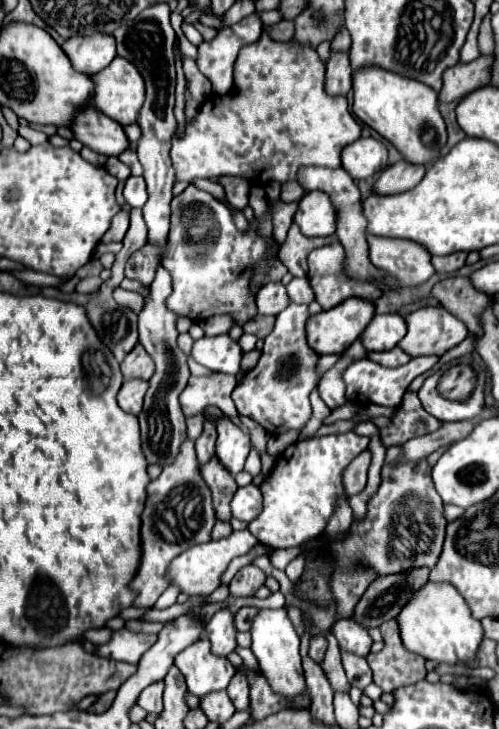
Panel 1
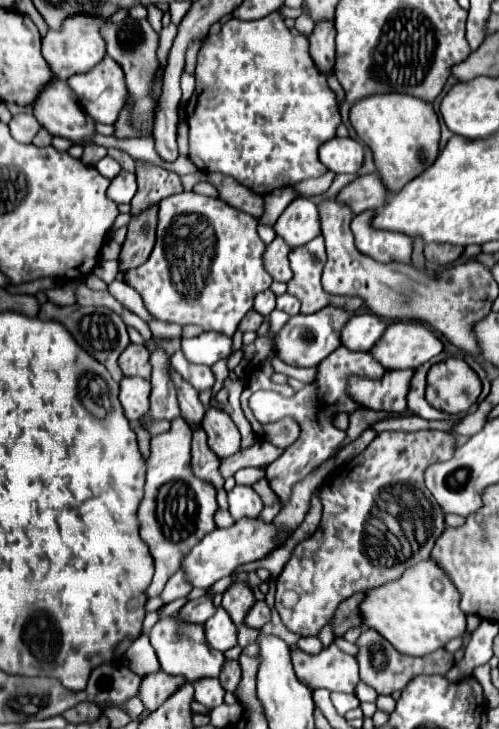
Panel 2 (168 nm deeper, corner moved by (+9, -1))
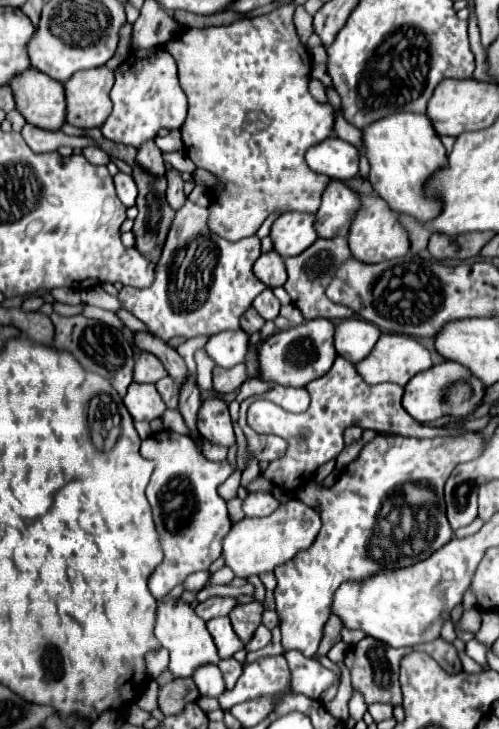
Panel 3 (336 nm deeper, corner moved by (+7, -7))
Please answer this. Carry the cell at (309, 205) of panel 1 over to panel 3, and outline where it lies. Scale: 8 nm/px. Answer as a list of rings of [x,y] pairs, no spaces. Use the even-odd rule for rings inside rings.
[[[300,212],[280,214],[270,228],[274,252],[278,252],[282,258],[298,256],[300,252],[304,252],[318,238],[312,226],[312,218],[314,214]]]

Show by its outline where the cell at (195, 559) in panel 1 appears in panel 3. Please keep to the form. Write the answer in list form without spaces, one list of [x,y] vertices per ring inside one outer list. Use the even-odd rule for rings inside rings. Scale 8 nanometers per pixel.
[[[290,500],[270,516],[242,518],[240,522],[236,522],[222,542],[222,554],[236,576],[246,578],[250,574],[262,574],[274,570],[282,562],[292,560],[300,550],[308,550],[308,546],[312,546],[312,542],[316,540],[320,526],[322,522],[314,508],[306,506],[300,500]]]

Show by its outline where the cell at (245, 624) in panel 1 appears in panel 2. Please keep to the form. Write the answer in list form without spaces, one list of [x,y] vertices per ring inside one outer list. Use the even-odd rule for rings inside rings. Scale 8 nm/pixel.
[[[256,602],[256,604],[250,608],[250,612],[246,614],[244,624],[246,624],[248,628],[260,630],[268,620],[270,620],[270,608],[266,606],[266,602]]]

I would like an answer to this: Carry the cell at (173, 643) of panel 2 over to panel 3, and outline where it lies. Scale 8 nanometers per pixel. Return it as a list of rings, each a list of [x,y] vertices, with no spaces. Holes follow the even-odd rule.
[[[168,598],[158,602],[156,610],[156,626],[154,636],[170,652],[170,666],[168,670],[174,676],[192,676],[192,672],[202,664],[218,664],[220,656],[216,652],[216,646],[212,642],[210,632],[206,630],[206,622],[194,612],[194,608],[184,602],[182,598]]]

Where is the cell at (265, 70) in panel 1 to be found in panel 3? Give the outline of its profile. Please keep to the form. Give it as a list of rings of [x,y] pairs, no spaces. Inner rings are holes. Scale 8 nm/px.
[[[288,4],[288,6],[280,6],[278,10],[266,14],[266,16],[256,16],[256,18],[244,18],[244,20],[238,20],[234,24],[228,24],[228,26],[212,26],[212,28],[186,28],[182,30],[180,34],[176,34],[176,38],[172,38],[170,42],[164,44],[164,50],[168,50],[172,54],[172,58],[176,60],[176,66],[178,66],[178,82],[188,98],[188,114],[186,114],[186,120],[184,120],[184,126],[180,126],[180,132],[182,132],[182,142],[184,142],[184,150],[188,154],[188,158],[196,164],[196,168],[202,168],[202,170],[208,170],[210,174],[214,174],[218,178],[218,186],[212,188],[210,192],[210,218],[208,218],[208,228],[230,240],[230,242],[236,242],[240,238],[246,238],[246,236],[252,236],[256,234],[256,230],[262,226],[262,222],[274,214],[274,212],[306,212],[306,214],[314,214],[320,206],[320,198],[322,198],[322,192],[328,184],[328,176],[322,176],[322,174],[314,174],[306,160],[304,160],[304,152],[326,140],[330,134],[332,134],[332,124],[334,124],[334,118],[332,118],[332,106],[330,104],[318,104],[310,92],[308,92],[308,82],[310,82],[310,76],[304,74],[304,70],[312,70],[312,56],[310,52],[300,44],[300,38],[296,34],[296,28],[294,28],[294,22],[292,22],[292,16],[294,16],[294,4]]]

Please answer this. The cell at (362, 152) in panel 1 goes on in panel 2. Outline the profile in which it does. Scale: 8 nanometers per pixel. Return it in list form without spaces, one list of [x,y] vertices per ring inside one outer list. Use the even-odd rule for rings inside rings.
[[[332,138],[320,146],[320,162],[334,174],[358,174],[364,164],[364,146],[352,138]]]

